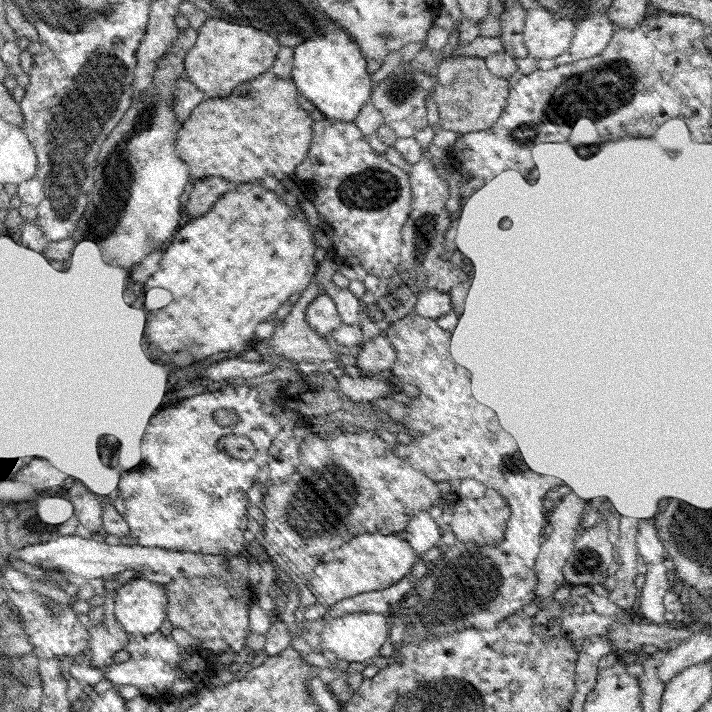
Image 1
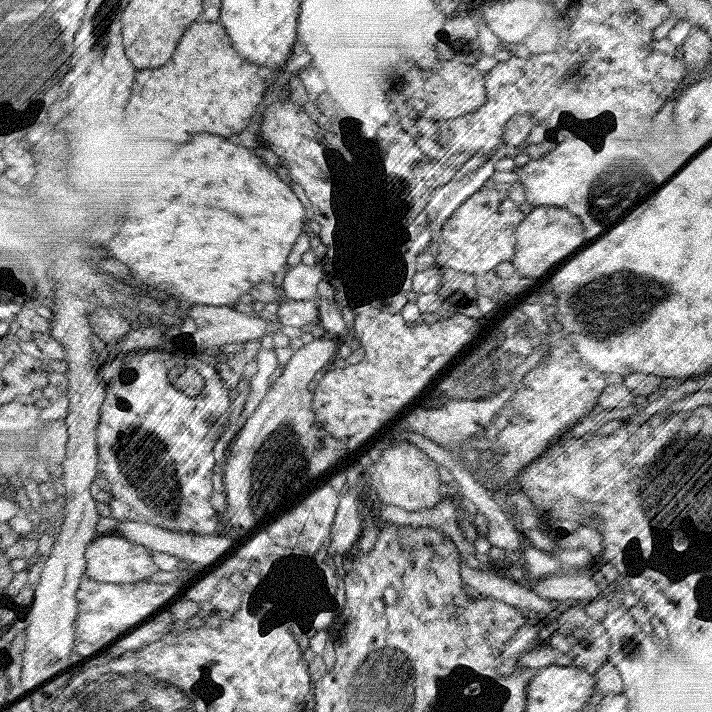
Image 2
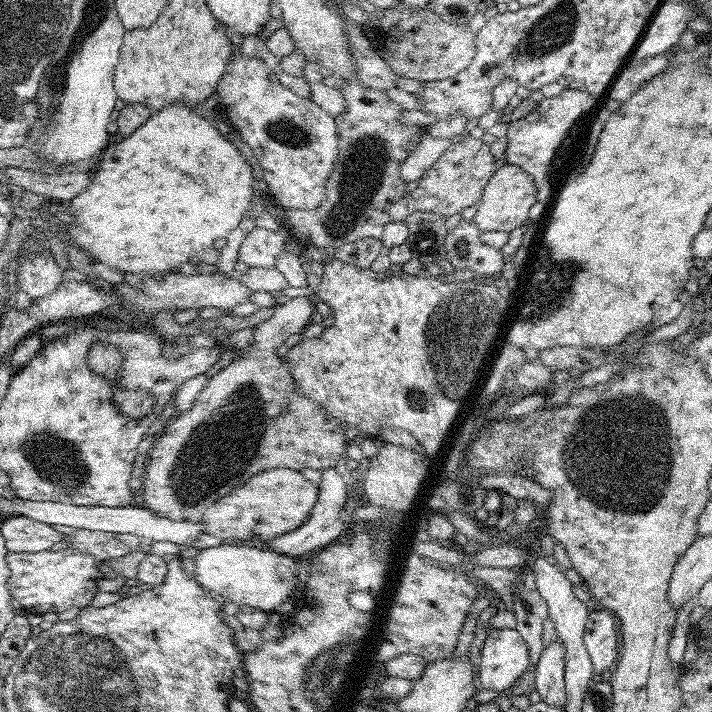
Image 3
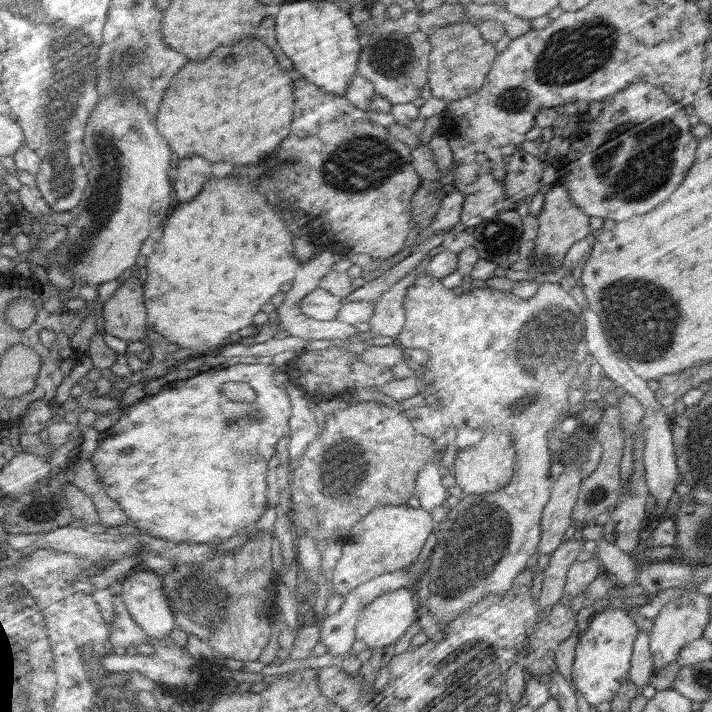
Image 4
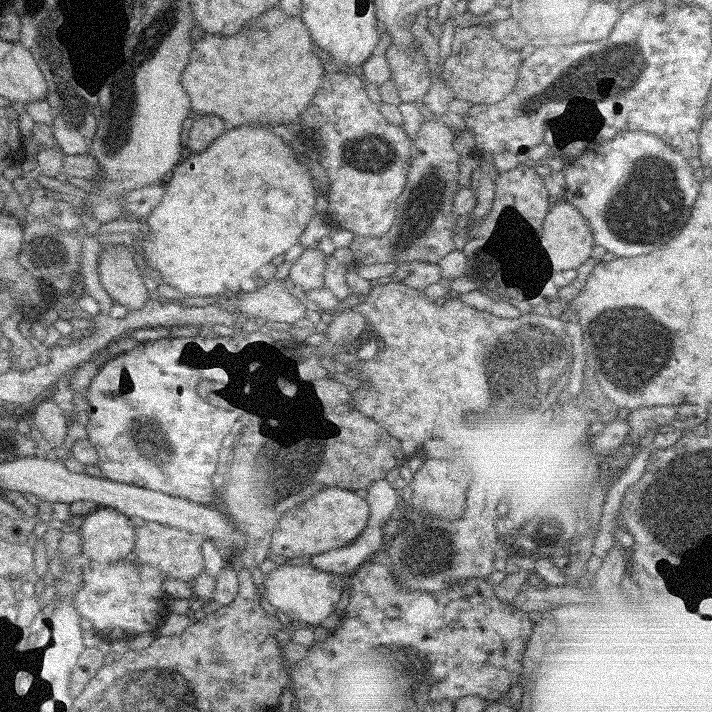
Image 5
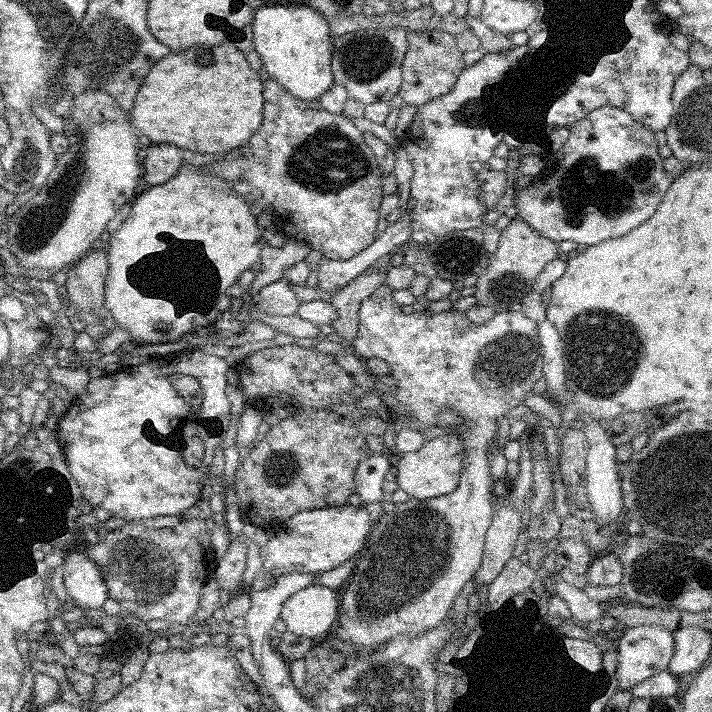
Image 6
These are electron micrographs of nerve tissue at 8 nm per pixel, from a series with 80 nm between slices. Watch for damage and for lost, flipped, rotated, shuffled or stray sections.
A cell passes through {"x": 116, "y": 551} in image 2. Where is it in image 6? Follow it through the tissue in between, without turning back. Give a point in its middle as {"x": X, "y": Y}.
{"x": 83, "y": 577}

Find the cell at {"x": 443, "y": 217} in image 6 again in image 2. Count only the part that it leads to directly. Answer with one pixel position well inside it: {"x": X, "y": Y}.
{"x": 608, "y": 79}

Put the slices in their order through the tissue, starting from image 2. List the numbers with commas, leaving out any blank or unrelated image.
2, 3, 5, 1, 4, 6

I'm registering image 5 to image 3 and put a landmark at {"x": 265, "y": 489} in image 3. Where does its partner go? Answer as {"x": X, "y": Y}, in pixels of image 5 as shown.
{"x": 325, "y": 506}

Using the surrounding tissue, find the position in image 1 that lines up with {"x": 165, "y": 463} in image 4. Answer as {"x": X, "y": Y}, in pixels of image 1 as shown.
{"x": 162, "y": 482}

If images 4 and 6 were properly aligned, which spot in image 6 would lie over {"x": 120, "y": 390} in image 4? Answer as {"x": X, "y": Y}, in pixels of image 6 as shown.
{"x": 84, "y": 366}

